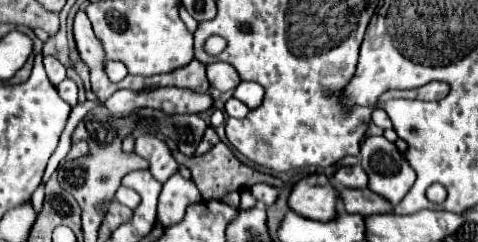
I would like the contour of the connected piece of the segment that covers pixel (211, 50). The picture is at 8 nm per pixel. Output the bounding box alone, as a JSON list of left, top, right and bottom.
[205,36,227,56]

